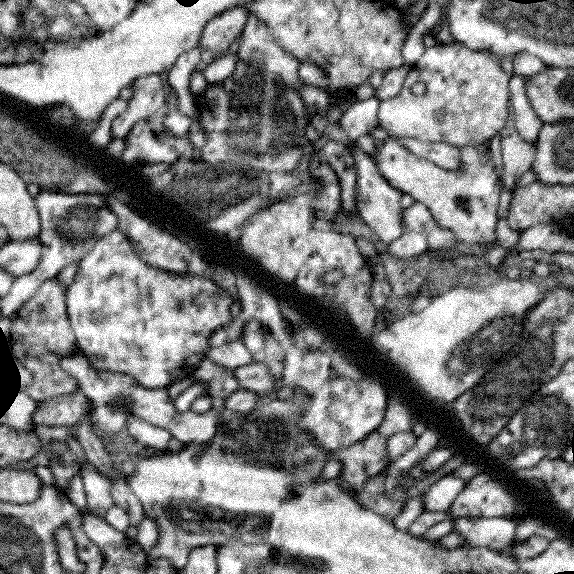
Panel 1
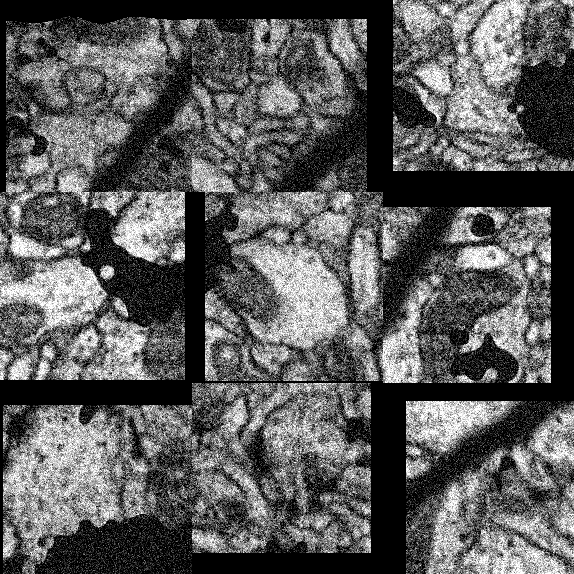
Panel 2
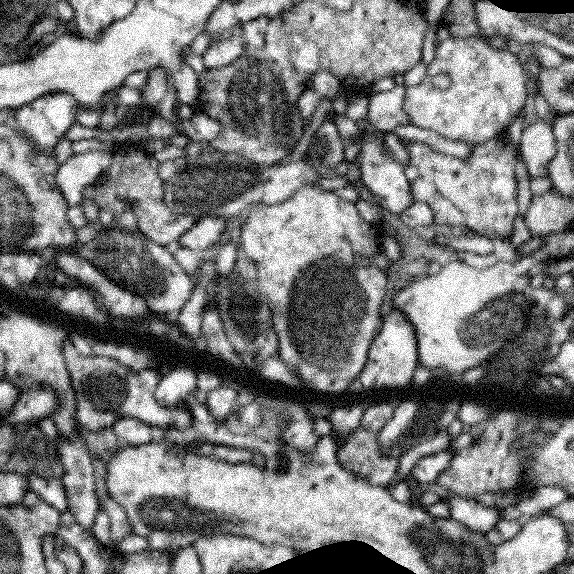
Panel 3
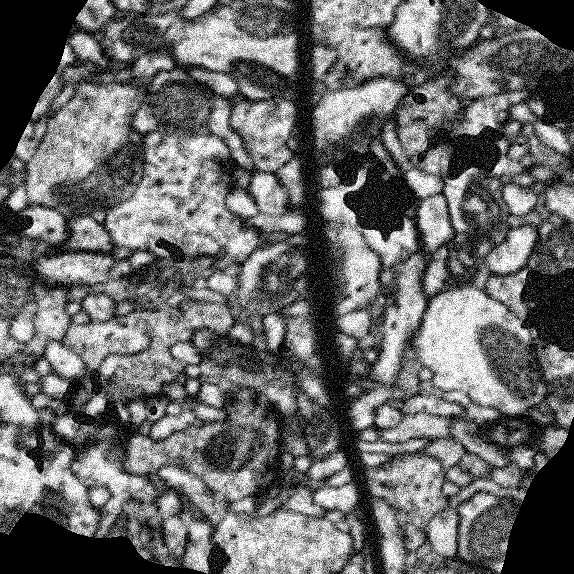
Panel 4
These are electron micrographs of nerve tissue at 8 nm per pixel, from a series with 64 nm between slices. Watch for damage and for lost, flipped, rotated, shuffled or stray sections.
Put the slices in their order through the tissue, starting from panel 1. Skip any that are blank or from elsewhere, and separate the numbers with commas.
1, 3, 4, 2

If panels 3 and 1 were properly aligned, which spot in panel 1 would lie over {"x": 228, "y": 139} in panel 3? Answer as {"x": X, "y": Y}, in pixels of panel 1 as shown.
{"x": 227, "y": 146}

